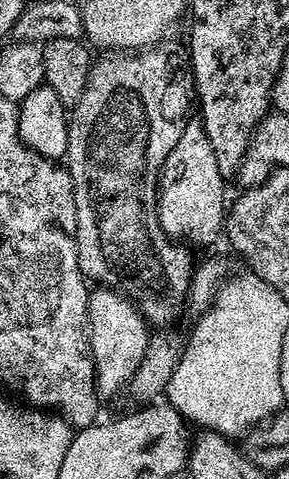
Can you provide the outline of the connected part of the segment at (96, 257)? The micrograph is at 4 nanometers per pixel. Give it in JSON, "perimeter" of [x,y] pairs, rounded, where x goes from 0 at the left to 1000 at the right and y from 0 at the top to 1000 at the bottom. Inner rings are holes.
{"perimeter":[[[522,98],[505,106],[467,106],[450,115],[356,115],[325,129],[315,140],[315,154],[301,167],[294,190],[280,207],[242,230],[232,255],[232,324],[225,351],[246,363],[253,399],[260,401],[260,505],[266,507],[266,541],[273,562],[287,568],[304,589],[339,591],[374,603],[394,603],[401,612],[422,612],[439,626],[481,639],[481,651],[509,664],[512,672],[536,683],[564,683],[574,670],[606,670],[619,651],[637,651],[647,635],[647,610],[661,597],[661,572],[668,568],[668,545],[651,514],[633,507],[609,507],[578,493],[578,484],[550,463],[550,357],[564,351],[585,315],[599,315],[612,290],[626,290],[626,273],[647,261],[654,238],[647,225],[668,219],[668,169],[644,150],[606,144],[606,119],[567,98]]]}

